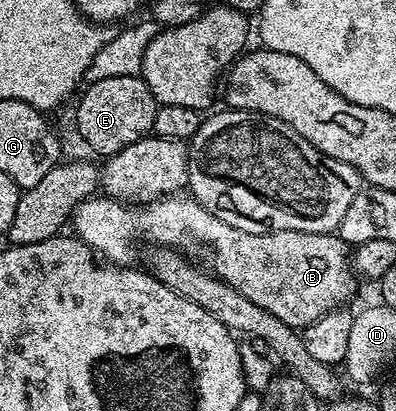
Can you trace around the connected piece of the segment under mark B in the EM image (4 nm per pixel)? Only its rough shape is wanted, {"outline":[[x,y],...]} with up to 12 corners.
{"outline":[[190,196],[86,198],[74,233],[131,266],[134,234],[302,328],[355,290],[338,233],[250,234]]}

